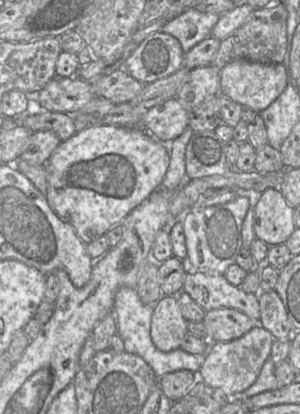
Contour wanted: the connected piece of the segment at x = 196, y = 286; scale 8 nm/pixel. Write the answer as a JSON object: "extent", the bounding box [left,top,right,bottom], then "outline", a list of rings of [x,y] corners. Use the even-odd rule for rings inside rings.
{"extent":[183,273,260,321],"outline":[[[186,273],[183,291],[206,312],[218,308],[233,308],[254,321],[260,320],[258,294],[246,293],[232,285],[223,274]]]}

